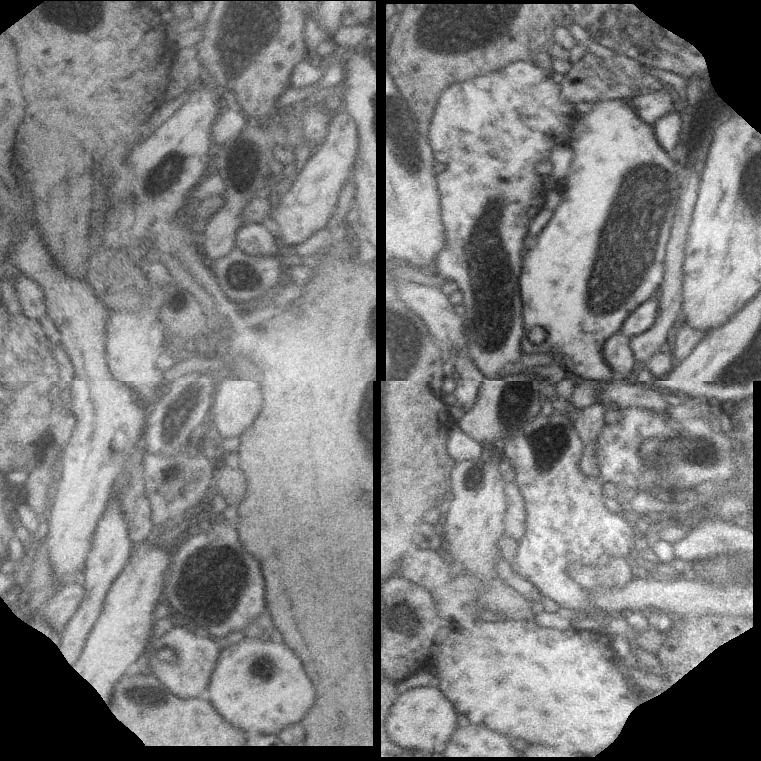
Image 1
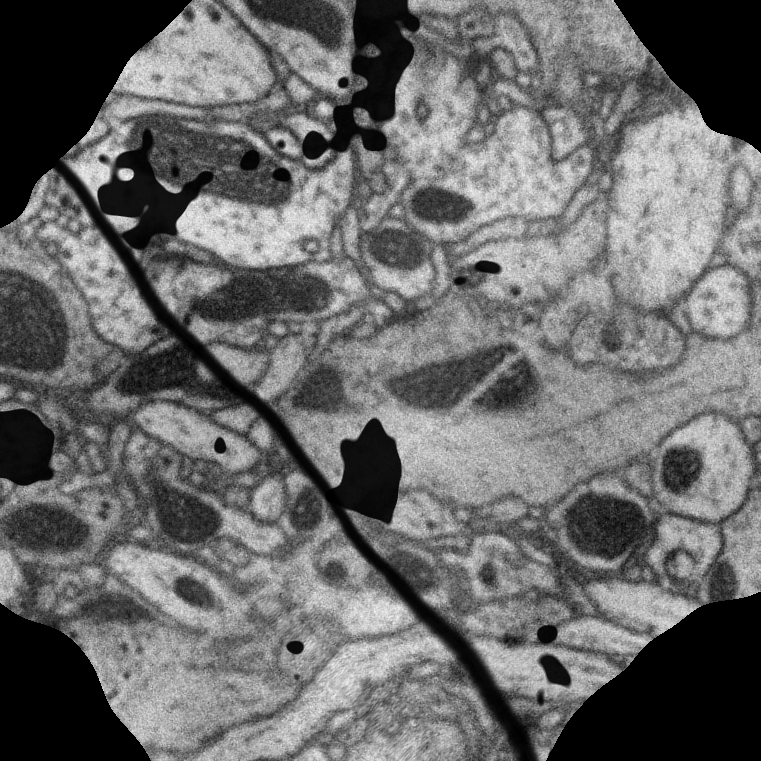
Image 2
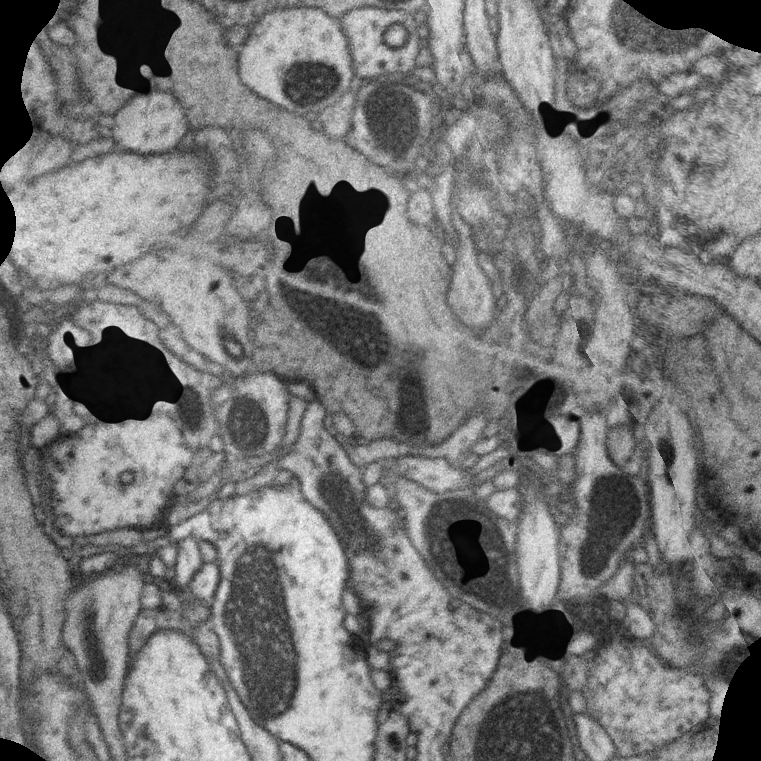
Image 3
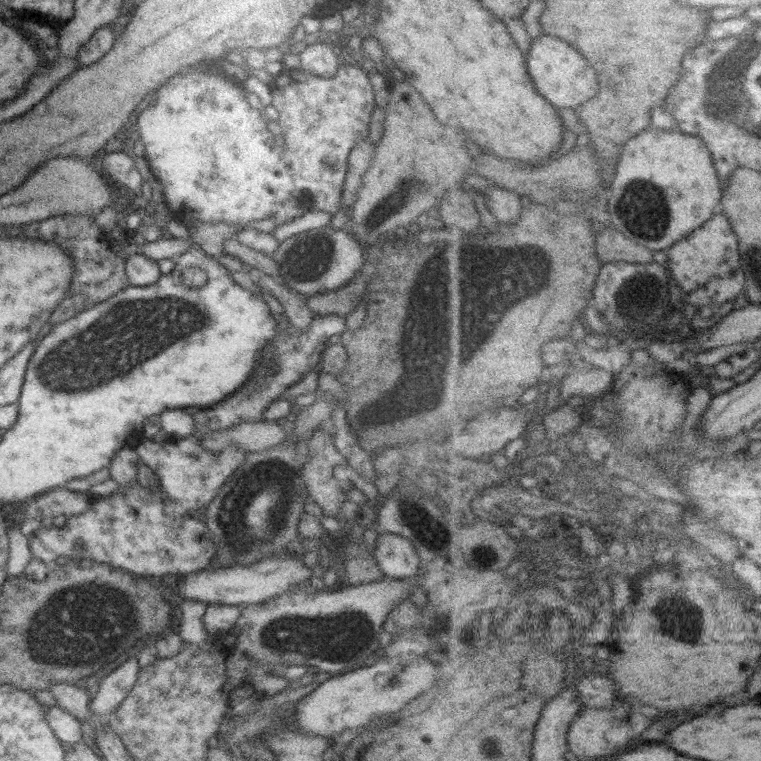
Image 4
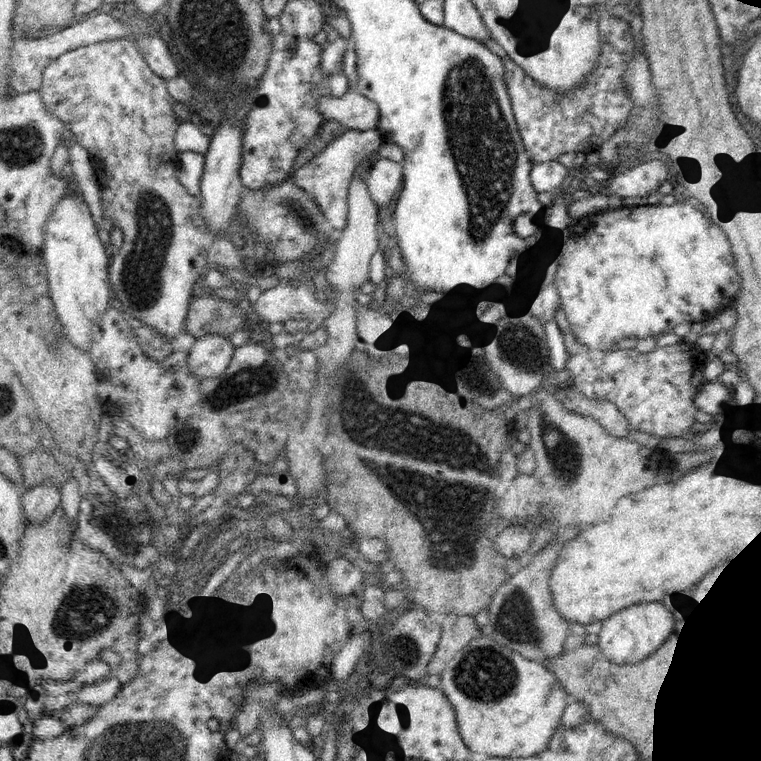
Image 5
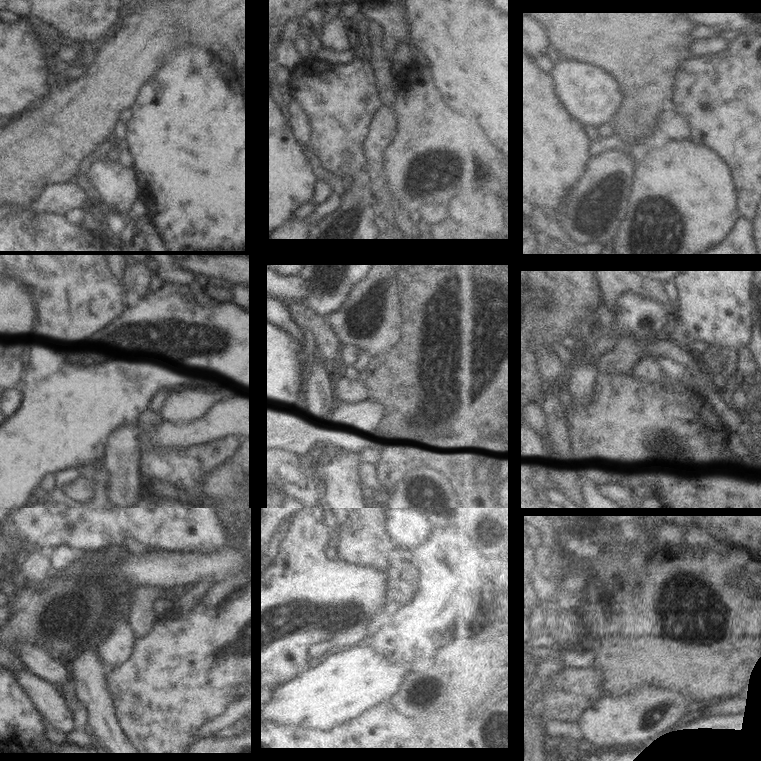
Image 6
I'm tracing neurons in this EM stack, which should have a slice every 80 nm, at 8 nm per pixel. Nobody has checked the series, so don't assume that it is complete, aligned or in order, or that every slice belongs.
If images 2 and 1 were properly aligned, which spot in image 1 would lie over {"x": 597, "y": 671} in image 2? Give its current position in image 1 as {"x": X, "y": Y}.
{"x": 71, "y": 565}

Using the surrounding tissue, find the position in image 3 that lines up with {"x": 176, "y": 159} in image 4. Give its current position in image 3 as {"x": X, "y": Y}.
{"x": 108, "y": 510}

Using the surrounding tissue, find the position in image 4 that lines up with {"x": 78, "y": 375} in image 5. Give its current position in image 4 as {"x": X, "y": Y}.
{"x": 446, "y": 676}

